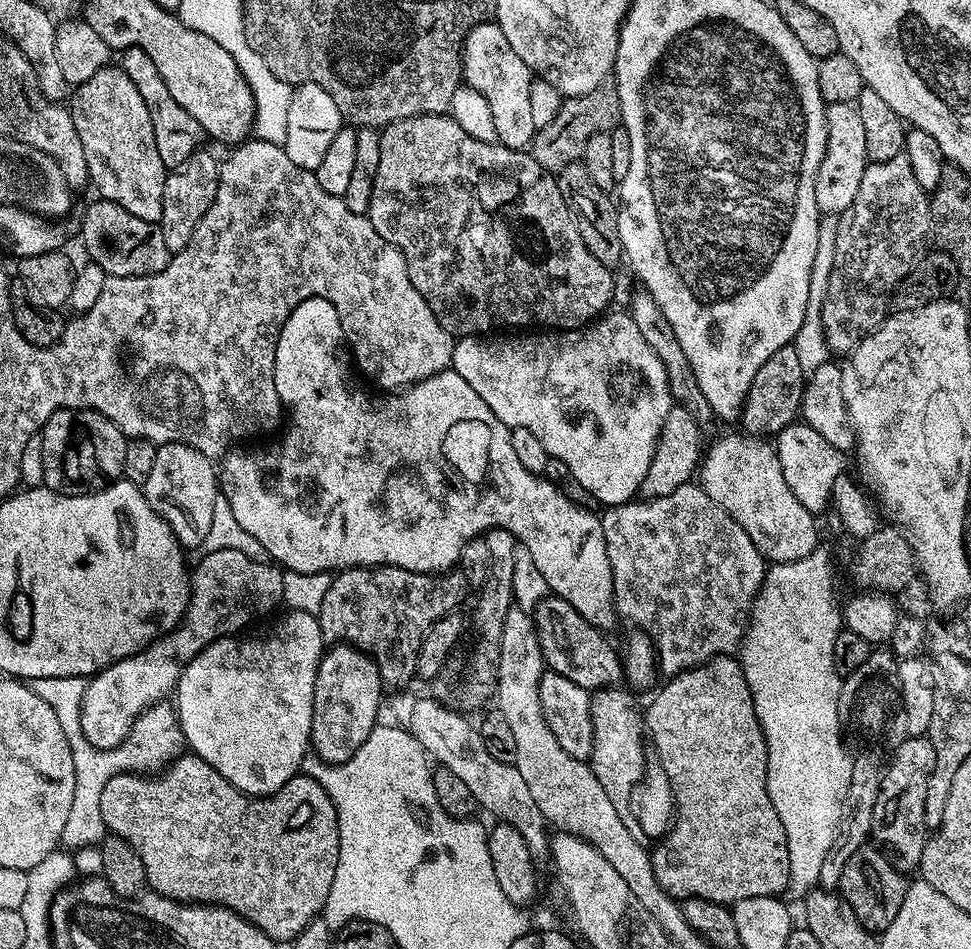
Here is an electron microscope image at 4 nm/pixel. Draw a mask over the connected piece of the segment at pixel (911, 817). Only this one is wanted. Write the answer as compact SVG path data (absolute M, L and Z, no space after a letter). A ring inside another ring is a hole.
M922 736L900 744L898 751L889 759L881 789L877 792L870 836L875 847L891 860L897 873L915 873L920 867L924 841L930 835L926 826L926 786L936 755L932 741Z

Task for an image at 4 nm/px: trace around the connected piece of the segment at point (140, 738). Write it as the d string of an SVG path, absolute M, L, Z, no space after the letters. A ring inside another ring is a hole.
M75 676L74 678L38 678L30 684L34 694L38 694L42 702L50 705L50 710L54 710L54 714L58 714L62 734L66 734L66 742L70 742L70 754L74 756L74 802L70 806L70 815L66 818L66 826L62 829L60 839L60 844L68 847L68 850L87 848L97 843L98 805L102 798L102 790L106 782L110 782L110 778L125 774L159 773L186 748L180 723L176 720L175 707L168 702L161 702L153 708L147 708L136 719L126 738L116 748L92 748L80 729L80 700L84 696L85 683L85 677Z

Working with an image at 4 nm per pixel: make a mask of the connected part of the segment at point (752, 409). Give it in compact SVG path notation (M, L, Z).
M789 346L770 354L770 358L762 362L744 399L744 407L741 408L738 417L738 424L744 427L741 429L753 438L779 436L782 429L793 424L800 416L800 403L805 381L806 374L802 370L802 361L798 358L798 350L795 346Z

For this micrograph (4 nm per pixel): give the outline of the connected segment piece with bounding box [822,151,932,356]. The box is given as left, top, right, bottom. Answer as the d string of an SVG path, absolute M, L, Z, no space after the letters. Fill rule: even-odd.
M904 151L890 158L890 162L869 163L862 174L858 195L836 220L834 270L830 270L826 302L822 302L823 332L833 355L851 355L887 319L888 304L890 308L894 293L921 255L924 239L929 239L932 226L929 199L929 193L918 186L918 178L914 178L910 158Z

